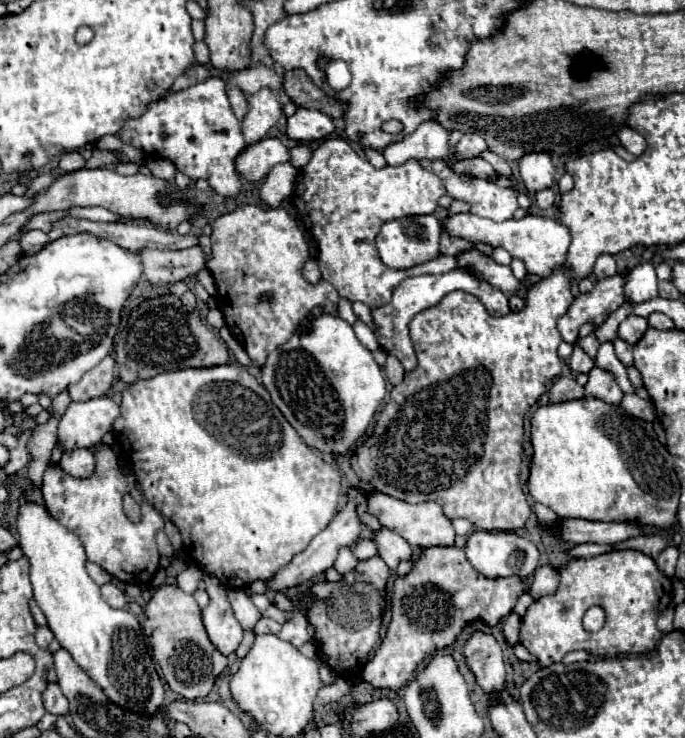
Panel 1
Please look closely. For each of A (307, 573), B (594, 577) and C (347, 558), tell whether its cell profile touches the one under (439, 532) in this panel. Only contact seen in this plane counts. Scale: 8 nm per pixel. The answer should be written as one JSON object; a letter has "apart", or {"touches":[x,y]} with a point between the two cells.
{"A":{"touches":[363,491]},"B":"apart","C":"apart"}

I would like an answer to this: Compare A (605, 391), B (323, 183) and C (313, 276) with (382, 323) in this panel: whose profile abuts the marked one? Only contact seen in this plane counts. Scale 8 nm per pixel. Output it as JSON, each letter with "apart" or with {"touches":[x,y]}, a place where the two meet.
{"A":"apart","B":{"touches":[409,277]},"C":"apart"}

